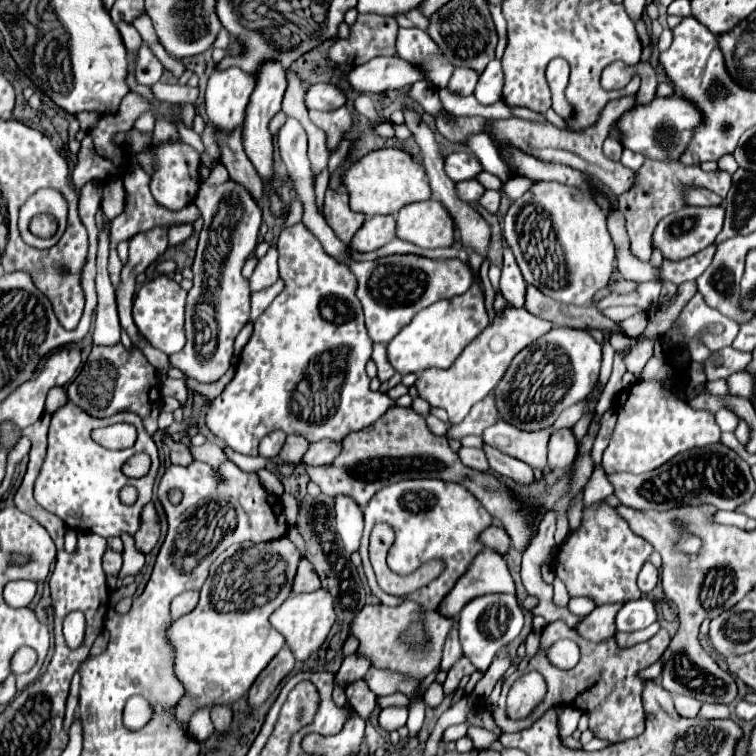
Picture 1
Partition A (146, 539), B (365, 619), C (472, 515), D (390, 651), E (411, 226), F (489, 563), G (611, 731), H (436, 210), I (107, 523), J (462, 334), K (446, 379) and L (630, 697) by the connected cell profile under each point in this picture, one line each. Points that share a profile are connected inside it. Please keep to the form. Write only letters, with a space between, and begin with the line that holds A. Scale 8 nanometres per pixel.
A
B D
C
E H
F
G L
I
J
K

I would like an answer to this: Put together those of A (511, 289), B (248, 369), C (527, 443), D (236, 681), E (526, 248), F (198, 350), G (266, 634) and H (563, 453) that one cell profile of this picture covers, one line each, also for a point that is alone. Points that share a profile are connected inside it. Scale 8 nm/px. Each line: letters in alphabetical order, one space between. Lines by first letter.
A
B
C
D G
E
F
H

